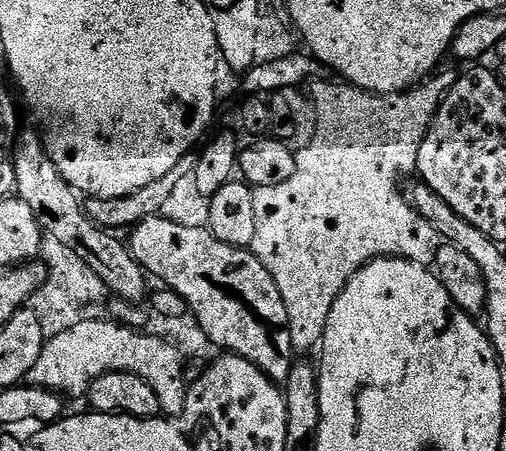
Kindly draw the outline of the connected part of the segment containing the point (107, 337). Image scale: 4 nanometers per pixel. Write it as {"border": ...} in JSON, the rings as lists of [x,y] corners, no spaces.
{"border":[[[81,320],[54,337],[47,337],[46,346],[40,352],[40,360],[32,364],[29,385],[40,390],[53,390],[59,396],[85,399],[90,386],[105,374],[135,374],[156,392],[160,411],[167,419],[181,419],[186,407],[187,384],[181,375],[183,355],[173,343],[151,332],[137,334],[126,326],[114,322],[87,322]]]}

